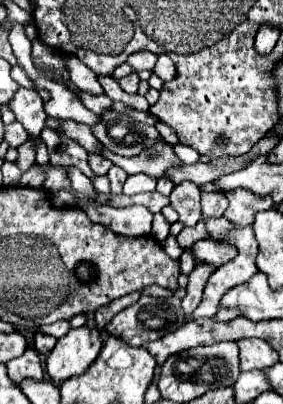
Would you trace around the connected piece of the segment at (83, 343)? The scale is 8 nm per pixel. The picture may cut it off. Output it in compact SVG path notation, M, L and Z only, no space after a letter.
M80 327L70 329L46 359L46 371L54 383L66 381L72 375L84 373L98 357L102 349L102 339L98 329Z

